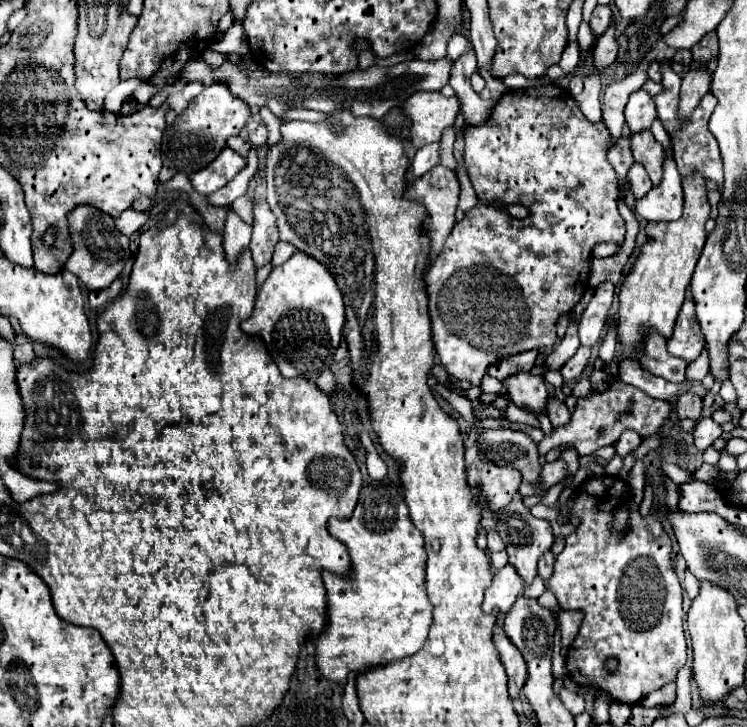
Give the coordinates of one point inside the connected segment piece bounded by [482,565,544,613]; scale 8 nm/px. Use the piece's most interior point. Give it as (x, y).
(507, 585)

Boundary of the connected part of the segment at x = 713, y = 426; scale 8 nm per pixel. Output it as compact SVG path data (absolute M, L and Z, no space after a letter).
M702 417L702 419L698 421L698 425L694 427L692 435L694 435L694 445L696 445L700 451L704 451L704 449L710 447L716 439L722 437L722 425L714 423L710 417Z

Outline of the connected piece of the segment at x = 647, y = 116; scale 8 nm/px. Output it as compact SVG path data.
M644 89L632 93L628 99L624 117L626 117L626 127L630 129L630 133L640 133L650 129L650 125L656 119L656 105L652 97Z

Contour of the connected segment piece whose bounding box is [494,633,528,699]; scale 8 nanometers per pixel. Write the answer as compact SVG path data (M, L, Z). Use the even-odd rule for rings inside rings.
M496 633L494 635L494 645L500 651L500 657L502 657L506 673L508 673L508 693L510 693L510 699L516 699L520 689L524 687L526 677L528 677L526 661L524 661L522 653L516 649L516 645L512 645L512 641L504 633Z

